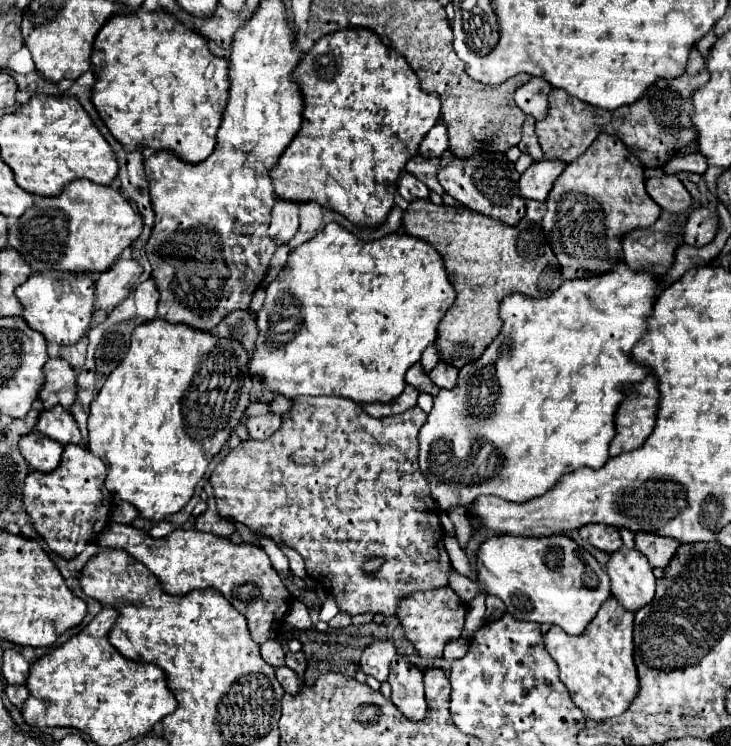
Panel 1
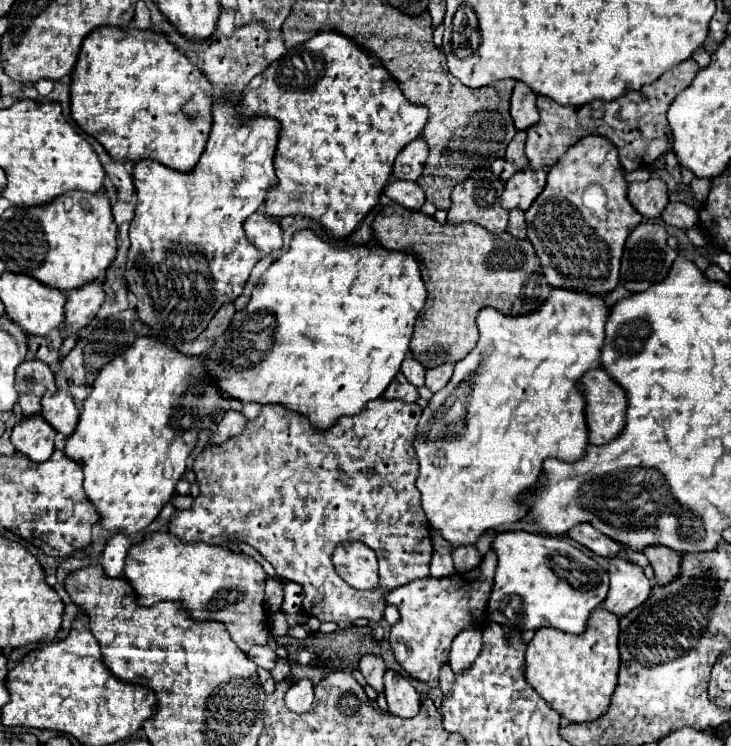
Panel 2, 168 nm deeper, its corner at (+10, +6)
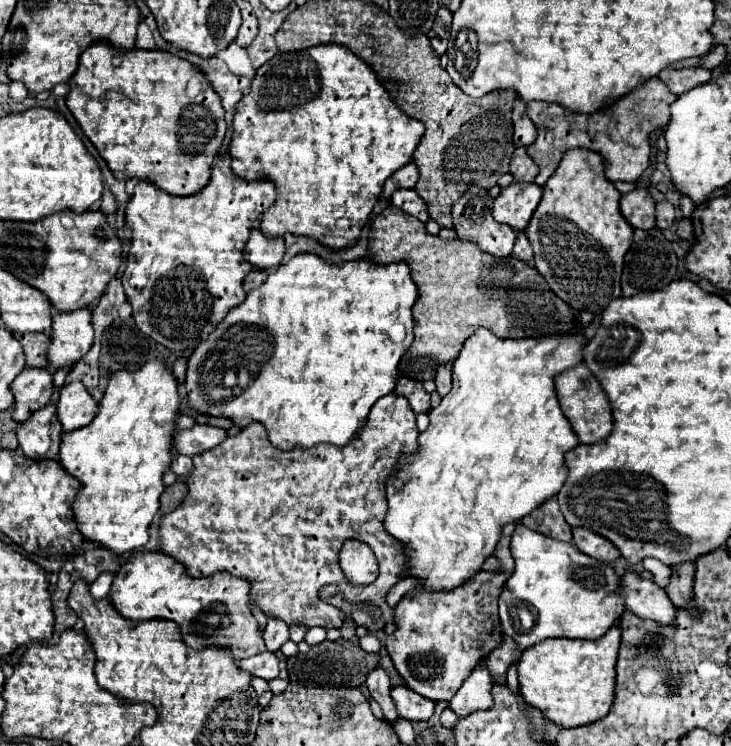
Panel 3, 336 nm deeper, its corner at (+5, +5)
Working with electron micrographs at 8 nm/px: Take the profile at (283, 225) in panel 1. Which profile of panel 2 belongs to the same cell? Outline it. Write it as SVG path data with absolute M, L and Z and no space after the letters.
M254 213L244 221L246 239L264 255L282 249L282 231L278 221L270 221L264 213Z

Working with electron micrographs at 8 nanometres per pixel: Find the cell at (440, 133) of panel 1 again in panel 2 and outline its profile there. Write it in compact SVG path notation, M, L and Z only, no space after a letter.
M422 137L414 139L410 145L406 145L406 149L402 149L402 153L398 153L396 161L394 161L394 179L408 179L408 181L416 181L424 169L424 161L426 161L426 145L422 141Z

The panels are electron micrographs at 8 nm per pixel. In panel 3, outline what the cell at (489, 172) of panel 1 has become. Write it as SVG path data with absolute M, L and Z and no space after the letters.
M469 186L467 192L453 204L453 228L457 230L459 238L479 244L481 250L493 256L509 256L515 244L515 232L511 230L511 226L503 226L495 222L491 214L491 206L493 206L493 198L489 196L489 190L483 190L481 186Z

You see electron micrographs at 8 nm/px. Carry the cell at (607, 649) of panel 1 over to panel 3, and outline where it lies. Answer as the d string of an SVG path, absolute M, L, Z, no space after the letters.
M617 626L597 640L543 640L527 648L519 658L519 692L551 722L577 728L607 716L615 692L615 664L621 632Z

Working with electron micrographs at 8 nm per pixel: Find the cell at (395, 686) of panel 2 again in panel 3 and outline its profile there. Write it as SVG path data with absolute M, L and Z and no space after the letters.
M395 686L391 690L391 698L397 706L397 712L401 718L415 722L415 720L429 720L433 714L433 700L427 700L419 694L415 694L411 688L407 686Z

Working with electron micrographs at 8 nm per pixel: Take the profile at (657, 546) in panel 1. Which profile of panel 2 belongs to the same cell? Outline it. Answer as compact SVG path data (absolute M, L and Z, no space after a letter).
M650 547L644 553L654 569L654 577L656 577L656 585L668 585L672 583L678 575L680 575L680 561L682 555L674 553L672 549L666 547Z

